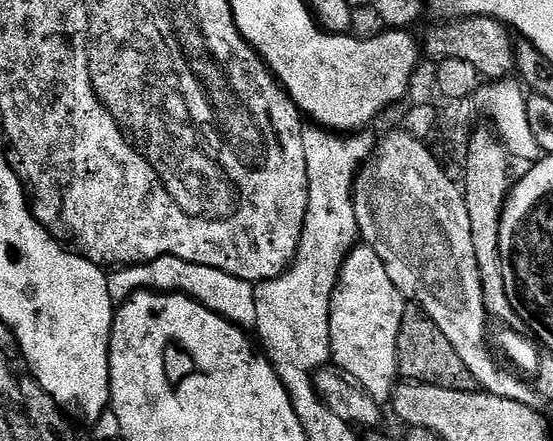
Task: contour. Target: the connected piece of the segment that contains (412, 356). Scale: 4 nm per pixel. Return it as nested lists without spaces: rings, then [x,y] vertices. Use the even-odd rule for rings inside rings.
[[[416,305],[406,306],[403,313],[403,321],[399,325],[399,337],[397,338],[397,370],[400,378],[414,383],[426,383],[452,391],[476,391],[478,390],[475,377],[471,377],[471,369],[463,365],[459,353],[447,341],[443,329],[431,321],[431,317],[425,312],[425,308]]]

